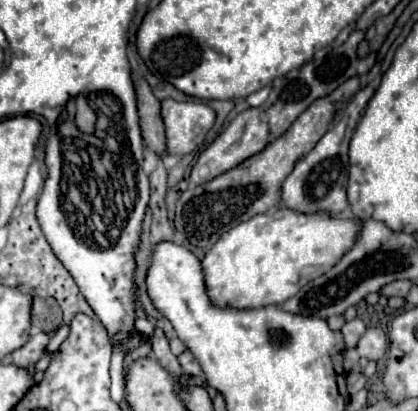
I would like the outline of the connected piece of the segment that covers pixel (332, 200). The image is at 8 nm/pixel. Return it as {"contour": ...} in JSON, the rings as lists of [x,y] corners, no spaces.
{"contour":[[[364,87],[360,89],[348,103],[348,107],[342,113],[342,119],[316,143],[316,147],[296,163],[296,169],[286,177],[284,185],[280,187],[282,193],[282,207],[296,209],[296,213],[316,213],[324,211],[330,217],[340,215],[344,209],[348,209],[346,199],[346,183],[348,183],[348,143],[354,133],[354,127],[360,119],[360,113],[364,111],[368,99],[372,97],[374,89]]]}

